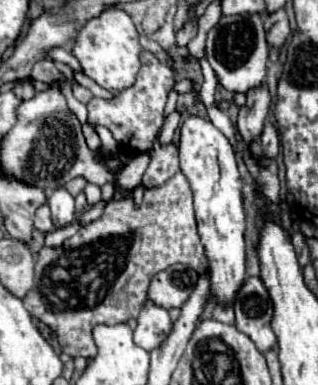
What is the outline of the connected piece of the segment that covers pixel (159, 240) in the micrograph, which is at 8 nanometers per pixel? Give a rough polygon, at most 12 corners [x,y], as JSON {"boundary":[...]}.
{"boundary":[[192,189],[112,199],[42,247],[24,307],[64,353],[138,317],[154,273],[208,269]]}

